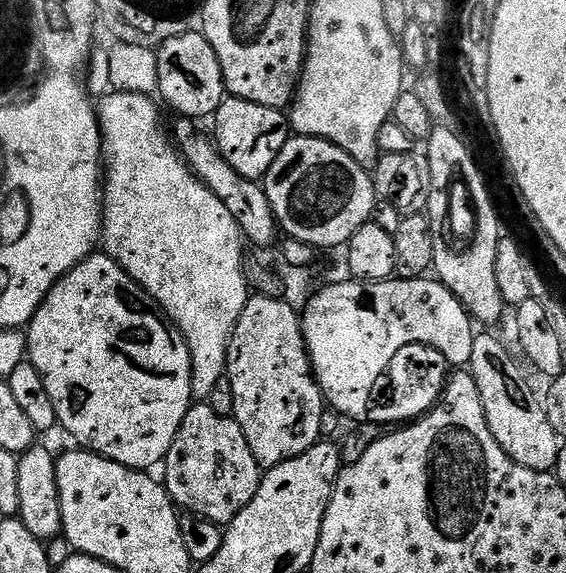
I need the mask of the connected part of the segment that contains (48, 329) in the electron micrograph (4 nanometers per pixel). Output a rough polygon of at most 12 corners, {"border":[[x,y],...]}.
{"border":[[103,251],[26,326],[59,428],[155,470],[186,339]]}

